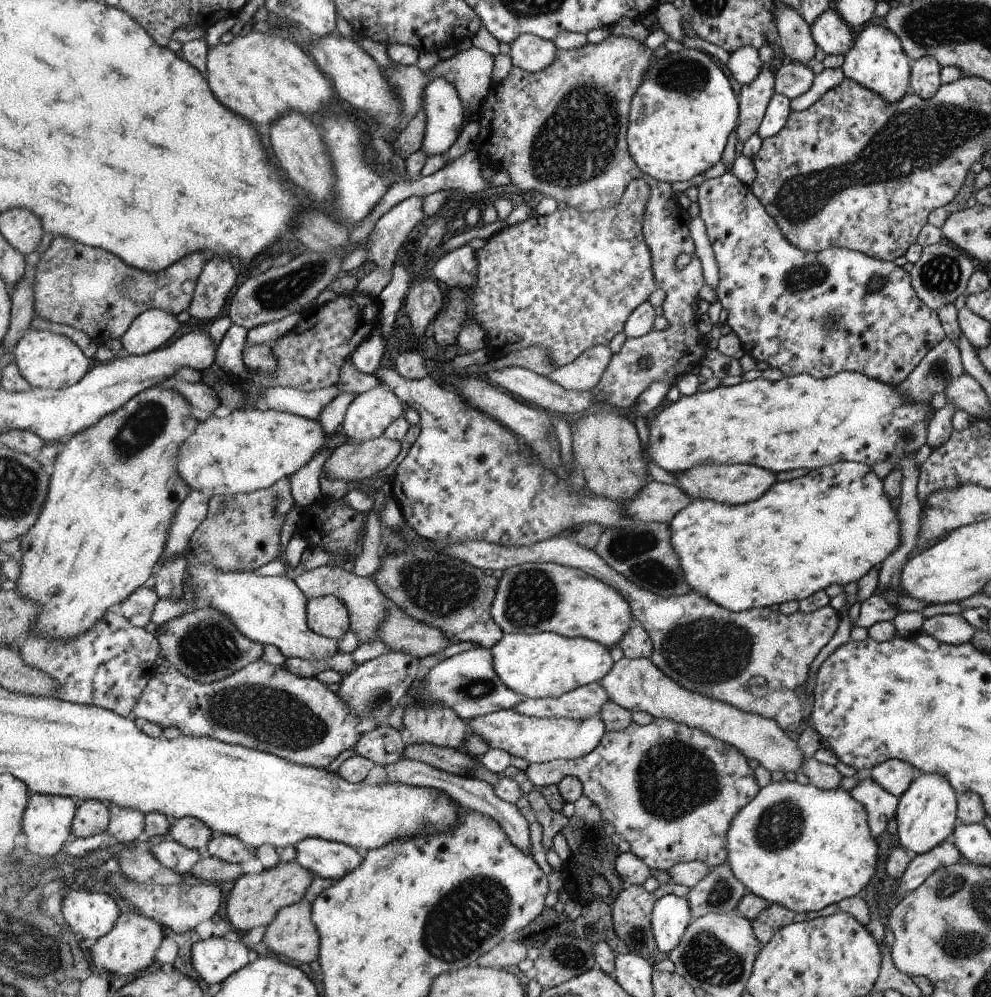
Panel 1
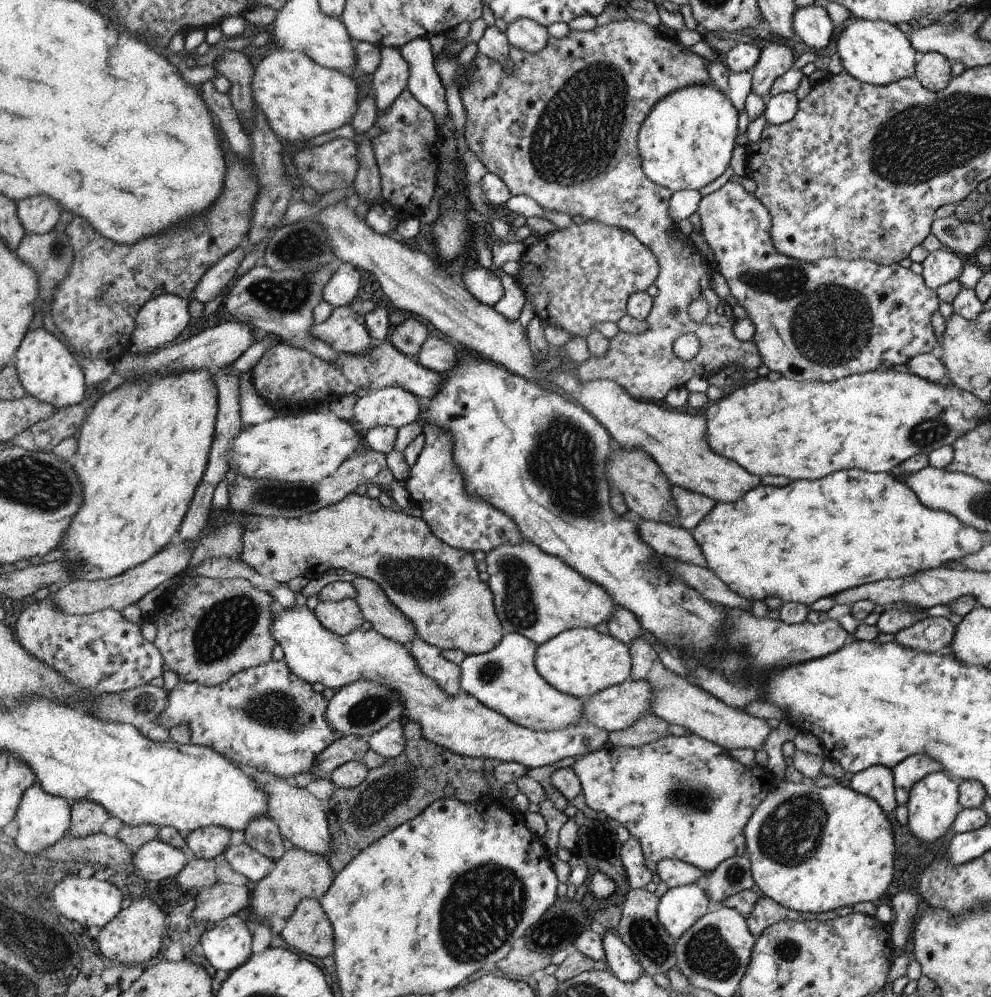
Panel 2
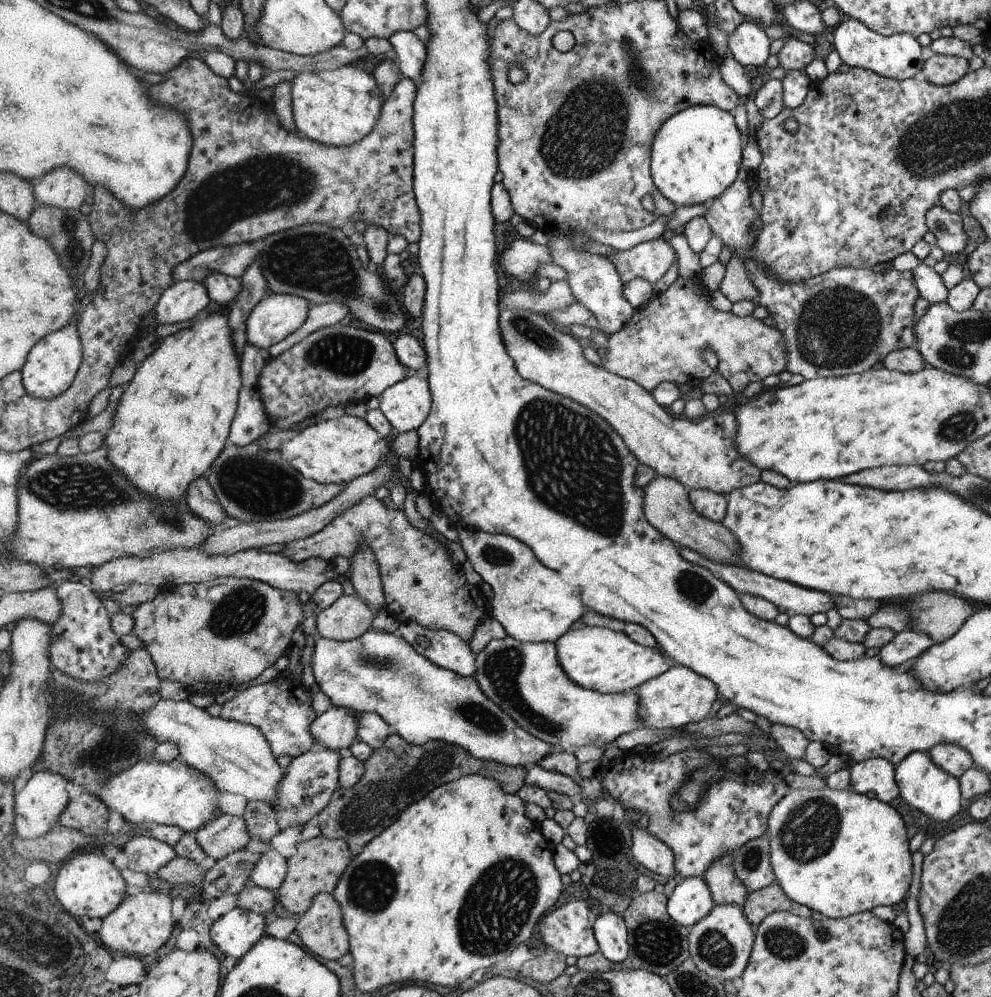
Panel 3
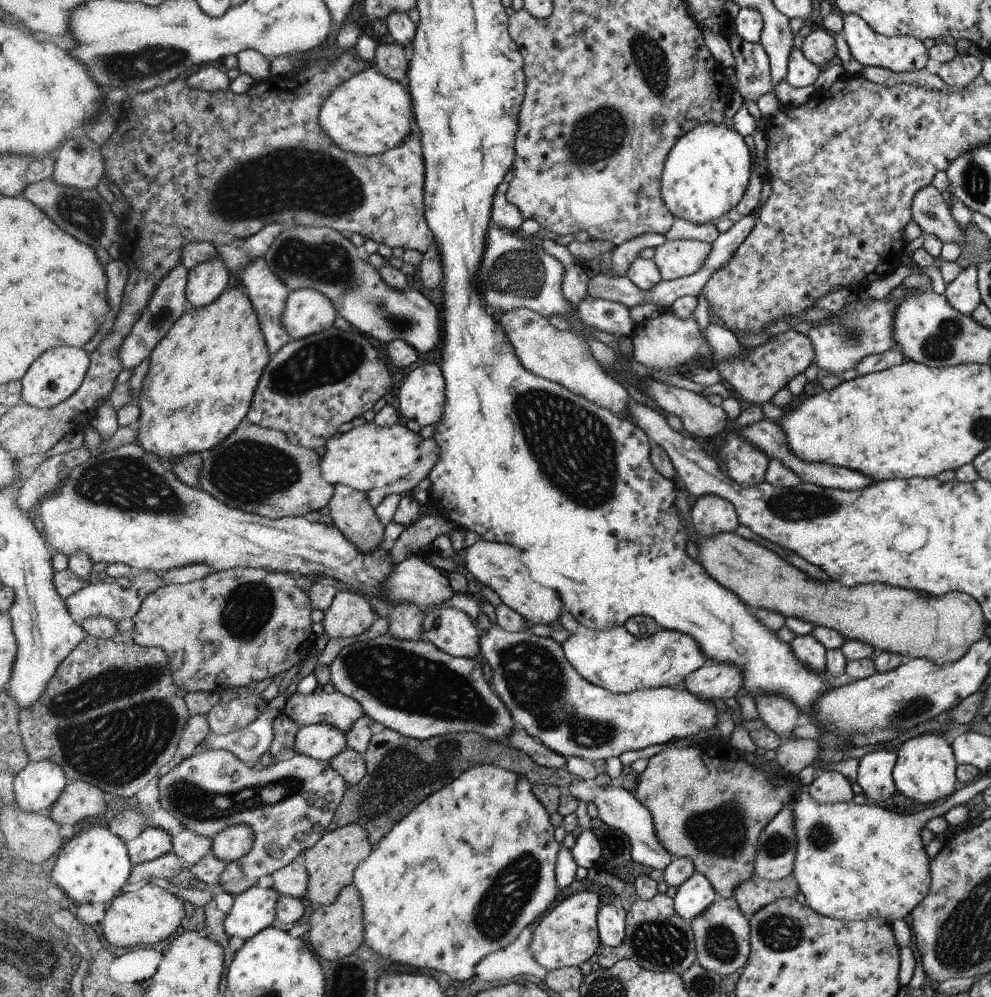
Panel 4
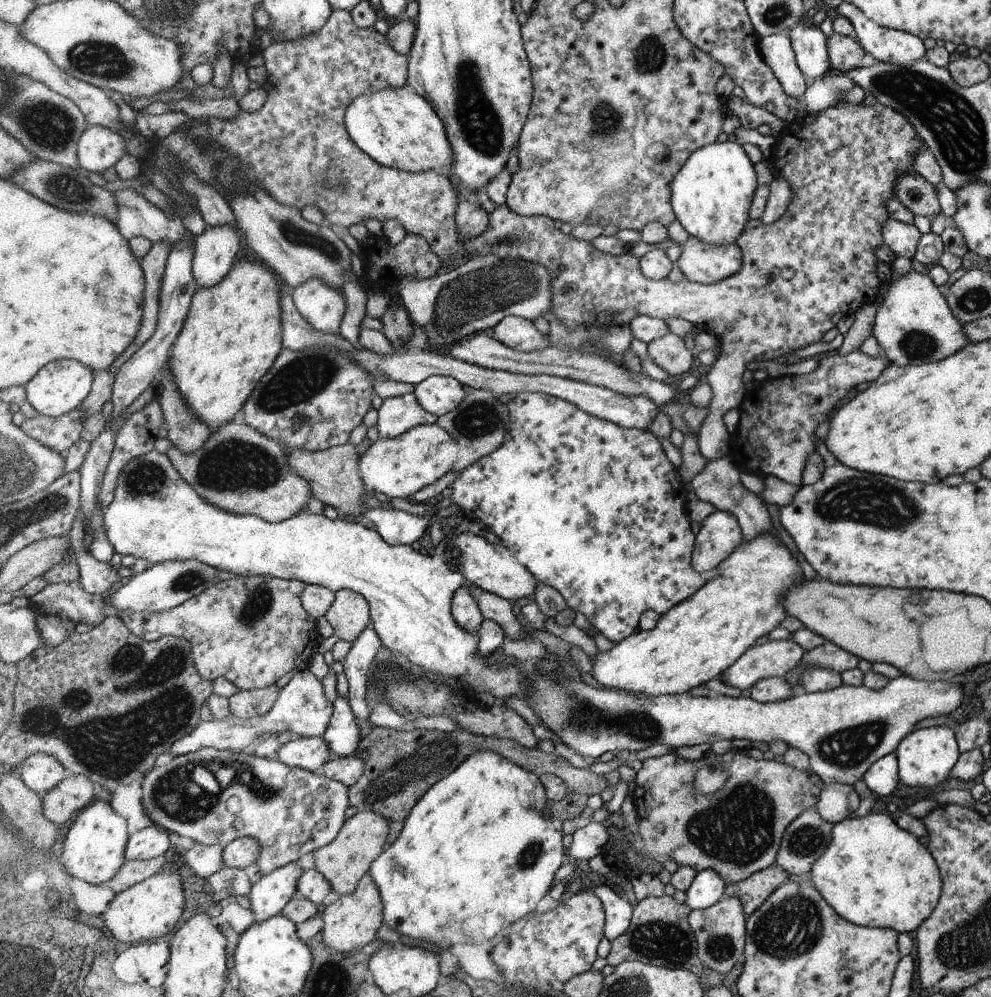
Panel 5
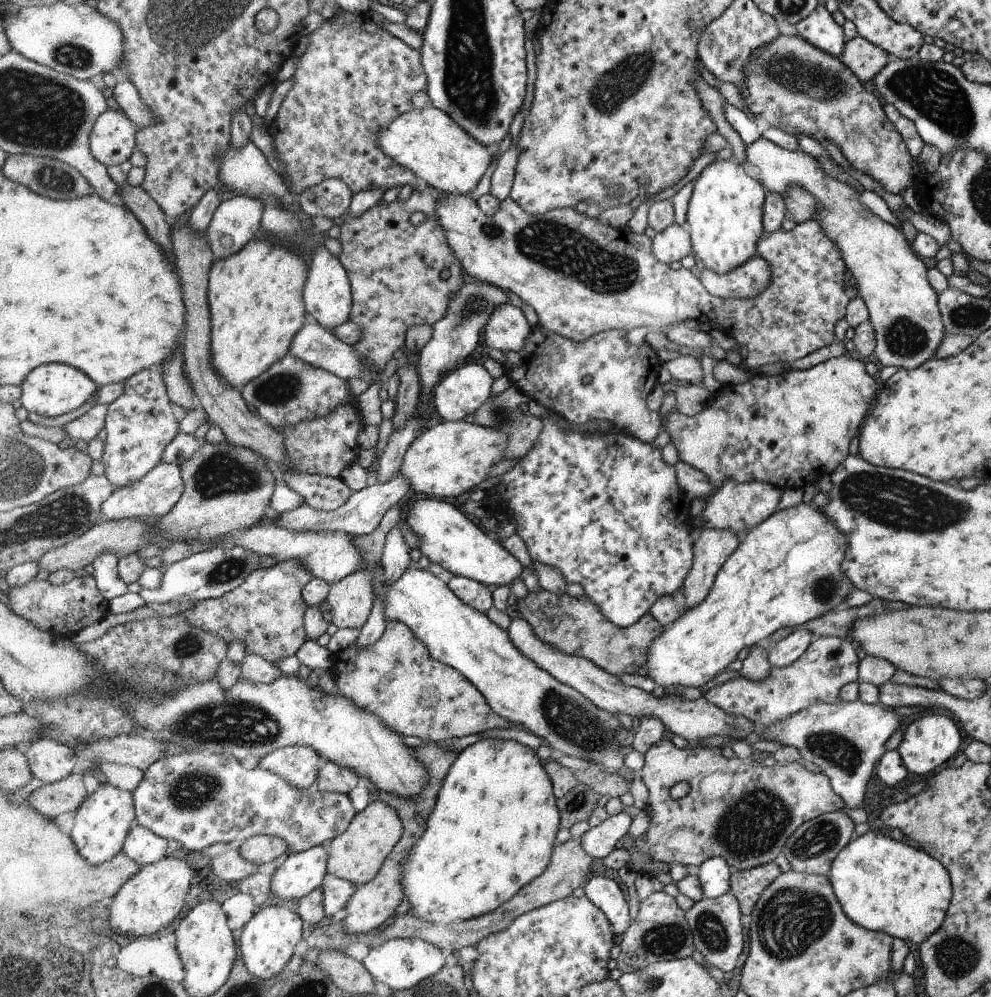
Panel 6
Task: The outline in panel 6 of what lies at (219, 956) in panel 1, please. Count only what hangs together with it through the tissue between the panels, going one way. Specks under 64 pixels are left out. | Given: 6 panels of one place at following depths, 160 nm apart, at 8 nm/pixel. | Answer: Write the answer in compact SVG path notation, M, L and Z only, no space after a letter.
M326 844L290 853L271 880L277 897L301 899L321 886L328 874L329 852Z

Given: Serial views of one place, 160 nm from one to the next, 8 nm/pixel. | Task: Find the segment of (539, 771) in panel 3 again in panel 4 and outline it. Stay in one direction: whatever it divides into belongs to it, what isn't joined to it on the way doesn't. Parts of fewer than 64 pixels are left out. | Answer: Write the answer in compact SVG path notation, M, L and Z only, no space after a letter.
M584 779L564 787L563 792L574 795L578 800L594 802L598 807L597 816L606 824L622 830L631 842L631 858L634 862L664 870L673 860L670 854L656 838L655 824L650 811L624 787L601 788Z

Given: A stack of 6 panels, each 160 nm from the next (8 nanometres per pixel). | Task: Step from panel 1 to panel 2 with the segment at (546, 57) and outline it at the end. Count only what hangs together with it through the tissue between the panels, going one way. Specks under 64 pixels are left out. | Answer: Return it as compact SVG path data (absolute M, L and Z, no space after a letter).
M530 18L514 20L508 25L505 34L511 47L528 54L542 52L550 38L547 28Z

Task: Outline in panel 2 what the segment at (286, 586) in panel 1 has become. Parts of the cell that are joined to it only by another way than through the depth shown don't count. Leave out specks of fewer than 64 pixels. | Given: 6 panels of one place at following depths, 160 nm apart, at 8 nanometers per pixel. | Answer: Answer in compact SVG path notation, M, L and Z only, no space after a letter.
M298 601L294 610L285 611L282 608L274 612L273 635L283 648L285 663L295 675L311 685L319 682L325 688L336 691L362 680L385 685L401 697L406 712L403 720L416 721L426 740L448 748L454 754L540 768L565 758L586 756L598 751L609 740L608 731L593 725L574 724L568 728L537 732L515 724L466 692L461 691L458 696L446 696L443 688L421 671L413 653L404 647L405 644L386 638L374 628L367 631L358 629L345 637L335 635L307 609L304 601Z

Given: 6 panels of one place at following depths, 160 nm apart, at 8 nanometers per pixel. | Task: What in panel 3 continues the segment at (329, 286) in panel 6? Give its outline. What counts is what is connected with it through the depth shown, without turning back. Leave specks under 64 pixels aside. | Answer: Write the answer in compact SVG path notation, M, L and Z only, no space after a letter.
M274 293L268 298L263 298L254 308L247 321L247 342L254 343L259 347L269 348L273 344L282 342L288 334L298 330L304 324L308 311L314 305L309 300L298 295Z

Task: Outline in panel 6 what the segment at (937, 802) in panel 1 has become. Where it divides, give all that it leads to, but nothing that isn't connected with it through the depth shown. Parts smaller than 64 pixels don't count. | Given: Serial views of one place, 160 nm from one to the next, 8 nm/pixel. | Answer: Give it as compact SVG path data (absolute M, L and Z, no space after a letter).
M926 714L916 718L906 726L903 738L898 745L897 751L905 762L906 768L912 774L926 776L946 764L962 745L962 734L958 726L944 714Z

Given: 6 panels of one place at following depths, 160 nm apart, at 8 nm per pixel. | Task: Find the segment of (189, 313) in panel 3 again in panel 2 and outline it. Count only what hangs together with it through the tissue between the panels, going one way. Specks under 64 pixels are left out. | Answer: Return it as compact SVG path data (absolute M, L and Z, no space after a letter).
M166 294L152 300L138 316L132 353L148 353L176 340L188 327L189 300Z

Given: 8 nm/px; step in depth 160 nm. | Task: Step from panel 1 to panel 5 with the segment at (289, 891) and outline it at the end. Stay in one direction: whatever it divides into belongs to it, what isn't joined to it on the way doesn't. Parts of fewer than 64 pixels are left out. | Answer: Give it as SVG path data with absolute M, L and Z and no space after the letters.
M358 811L345 820L344 827L332 843L313 852L316 870L330 883L334 892L342 896L357 890L361 878L368 874L373 866L373 860L376 860L386 848L389 825L389 820L379 812Z

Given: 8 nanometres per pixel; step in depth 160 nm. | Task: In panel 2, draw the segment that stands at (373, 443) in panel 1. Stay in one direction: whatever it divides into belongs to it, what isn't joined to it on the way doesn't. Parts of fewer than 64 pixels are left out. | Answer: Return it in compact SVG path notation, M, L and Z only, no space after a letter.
M368 447L361 453L342 463L338 470L324 480L317 483L297 481L286 483L284 481L258 480L255 481L242 475L236 476L236 481L229 492L229 505L234 511L245 511L261 517L288 517L290 519L306 516L323 509L324 507L340 502L345 496L353 493L356 488L365 484L376 484L376 487L386 487L393 481L392 473L388 468L388 458L385 454L376 452Z

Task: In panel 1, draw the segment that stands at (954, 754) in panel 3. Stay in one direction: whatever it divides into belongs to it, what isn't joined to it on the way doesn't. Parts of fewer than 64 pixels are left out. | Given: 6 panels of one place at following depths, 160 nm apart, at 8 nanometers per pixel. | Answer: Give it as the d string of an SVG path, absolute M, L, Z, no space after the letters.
M890 759L871 769L871 776L878 785L900 798L919 774L909 762Z

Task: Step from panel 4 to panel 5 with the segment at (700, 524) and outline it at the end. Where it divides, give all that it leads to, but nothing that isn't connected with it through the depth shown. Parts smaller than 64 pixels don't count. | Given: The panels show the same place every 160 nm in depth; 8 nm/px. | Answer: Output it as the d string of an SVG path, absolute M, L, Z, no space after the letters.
M715 511L701 523L697 546L693 548L693 568L700 574L717 568L743 540L737 517L728 511Z

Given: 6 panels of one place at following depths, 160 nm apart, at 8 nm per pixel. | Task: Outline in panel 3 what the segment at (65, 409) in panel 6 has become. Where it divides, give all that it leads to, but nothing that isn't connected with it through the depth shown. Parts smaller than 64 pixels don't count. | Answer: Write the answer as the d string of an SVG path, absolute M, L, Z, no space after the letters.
M72 323L61 331L49 334L34 347L23 370L28 394L39 399L56 399L64 395L73 387L84 361L85 344L78 323Z

